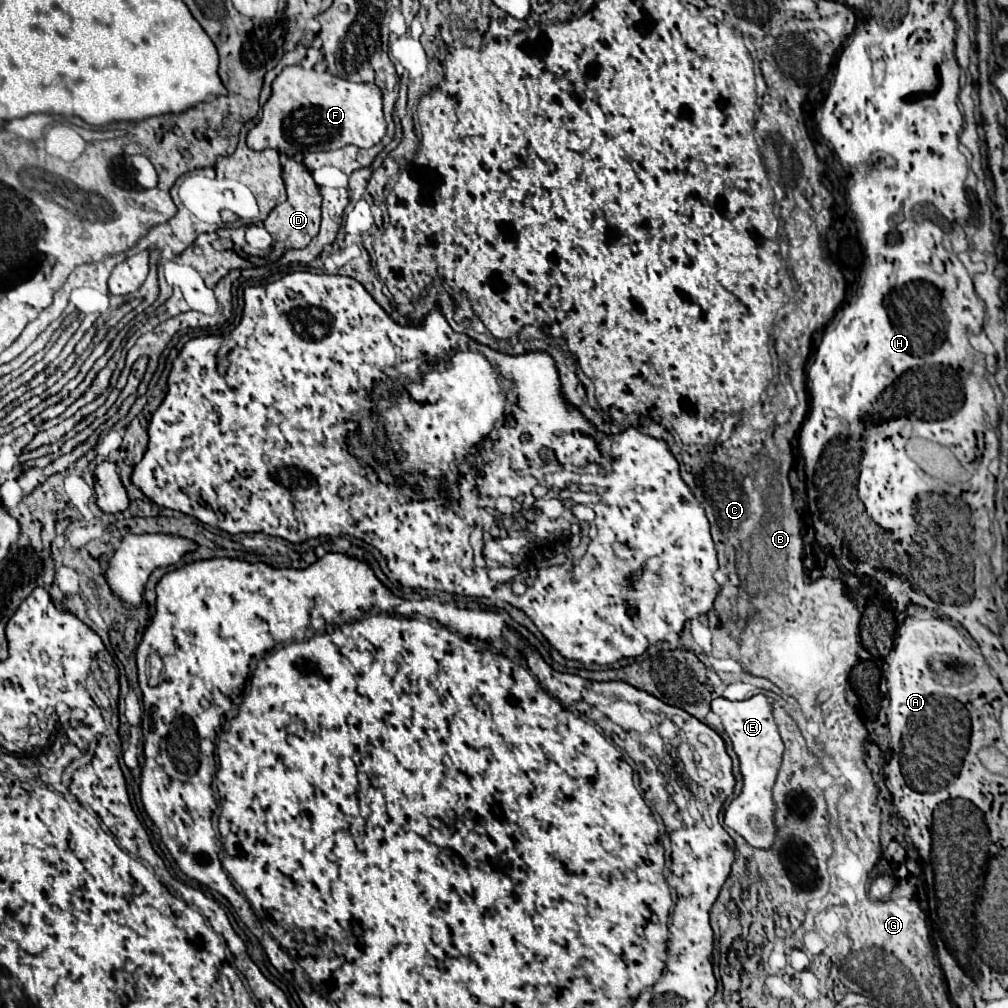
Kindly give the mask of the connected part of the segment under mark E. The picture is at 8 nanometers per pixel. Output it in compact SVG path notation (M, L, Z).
M757 693L745 701L729 701L725 697L717 697L711 701L711 709L721 717L723 729L733 741L733 751L739 757L743 773L743 791L725 809L725 825L737 831L751 847L771 849L777 835L773 817L777 807L771 789L775 785L783 755L783 741L773 719L773 705L767 695Z

